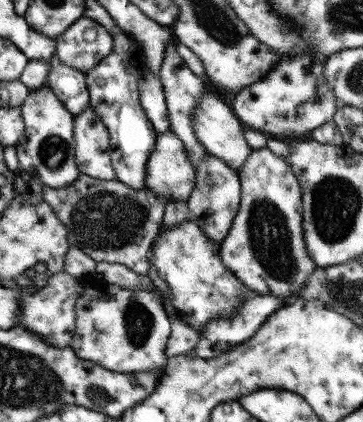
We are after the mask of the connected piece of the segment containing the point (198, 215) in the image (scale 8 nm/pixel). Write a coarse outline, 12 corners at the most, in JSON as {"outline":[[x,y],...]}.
{"outline":[[209,153],[187,201],[218,245],[239,206],[239,177]]}

